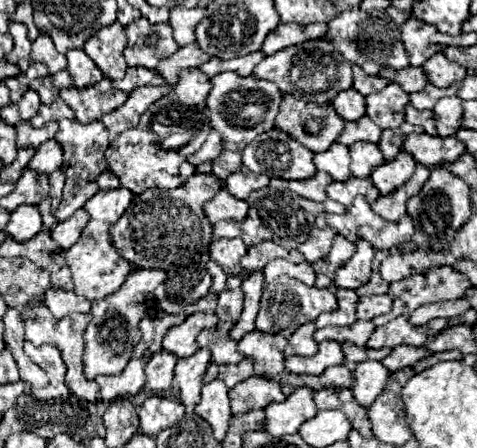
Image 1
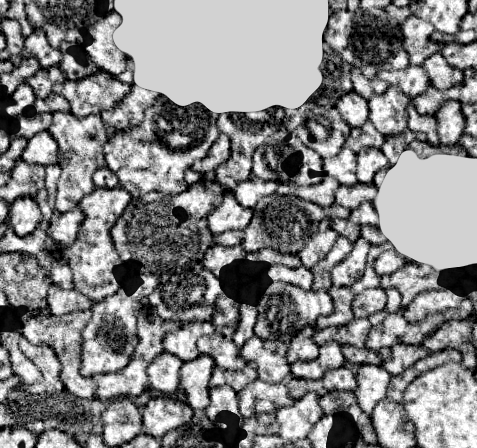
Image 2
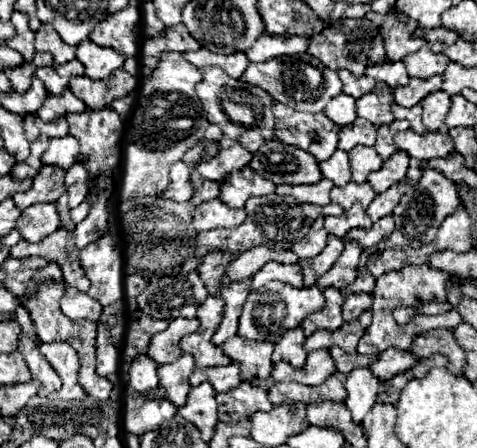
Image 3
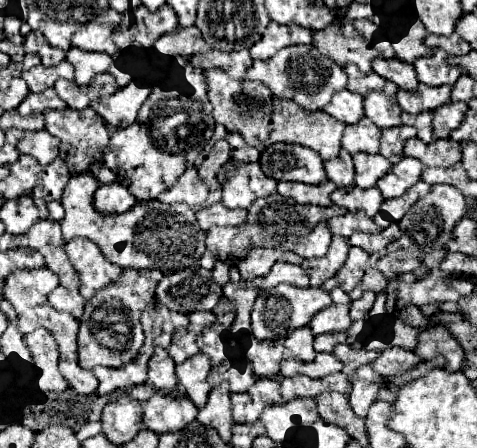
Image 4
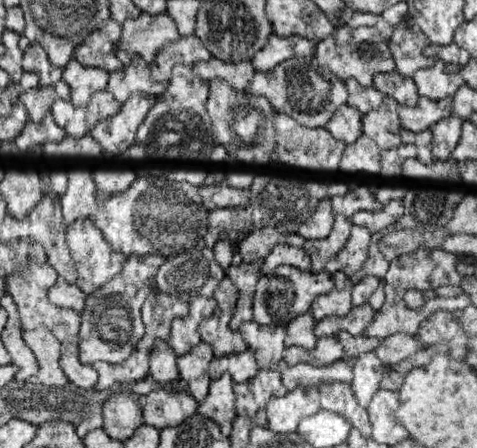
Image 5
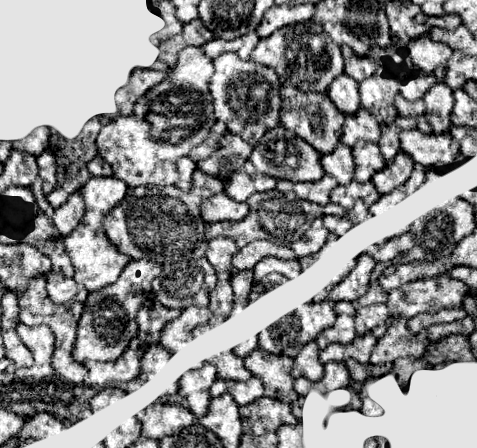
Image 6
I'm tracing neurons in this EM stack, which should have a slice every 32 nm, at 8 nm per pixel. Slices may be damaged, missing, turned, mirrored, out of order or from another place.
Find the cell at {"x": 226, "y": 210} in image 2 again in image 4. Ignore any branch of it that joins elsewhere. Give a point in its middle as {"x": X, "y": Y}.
{"x": 218, "y": 215}

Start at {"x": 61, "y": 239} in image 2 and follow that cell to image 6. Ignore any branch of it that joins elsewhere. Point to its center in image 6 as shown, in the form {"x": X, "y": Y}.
{"x": 65, "y": 220}

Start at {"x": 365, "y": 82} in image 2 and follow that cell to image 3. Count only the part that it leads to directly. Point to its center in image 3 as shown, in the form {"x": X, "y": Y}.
{"x": 352, "y": 85}

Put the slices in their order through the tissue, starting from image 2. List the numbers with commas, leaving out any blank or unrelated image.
2, 1, 6, 3, 5, 4

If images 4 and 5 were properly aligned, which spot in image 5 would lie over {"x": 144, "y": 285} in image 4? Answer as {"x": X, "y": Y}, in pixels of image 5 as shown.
{"x": 145, "y": 272}

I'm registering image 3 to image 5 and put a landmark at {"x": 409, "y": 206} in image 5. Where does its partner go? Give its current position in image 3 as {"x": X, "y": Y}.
{"x": 396, "y": 223}

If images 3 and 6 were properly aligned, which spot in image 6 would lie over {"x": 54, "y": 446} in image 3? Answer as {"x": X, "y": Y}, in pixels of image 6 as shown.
{"x": 19, "y": 420}

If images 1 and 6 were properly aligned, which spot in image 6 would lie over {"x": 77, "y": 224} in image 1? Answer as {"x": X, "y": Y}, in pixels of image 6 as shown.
{"x": 72, "y": 211}

